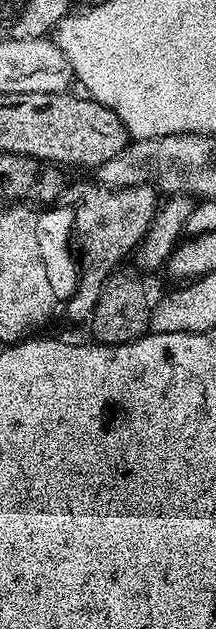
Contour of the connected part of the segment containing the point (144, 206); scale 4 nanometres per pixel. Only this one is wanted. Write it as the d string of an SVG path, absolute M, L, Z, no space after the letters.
M93 181L69 184L66 189L66 201L72 210L74 237L79 249L78 284L76 292L66 302L68 317L72 321L87 322L91 318L104 286L117 272L116 264L139 246L158 208L158 193L152 185L113 189L110 185Z

